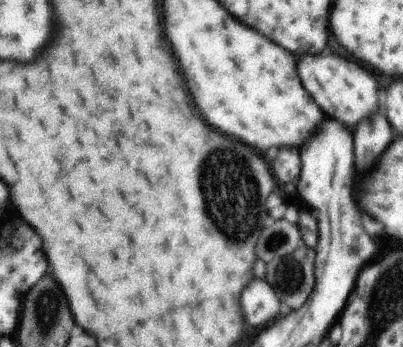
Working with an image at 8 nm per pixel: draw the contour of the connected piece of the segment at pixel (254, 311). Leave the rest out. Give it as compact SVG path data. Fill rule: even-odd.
M259 278L243 288L243 316L247 316L249 326L257 328L275 321L279 302L271 290L264 279Z

